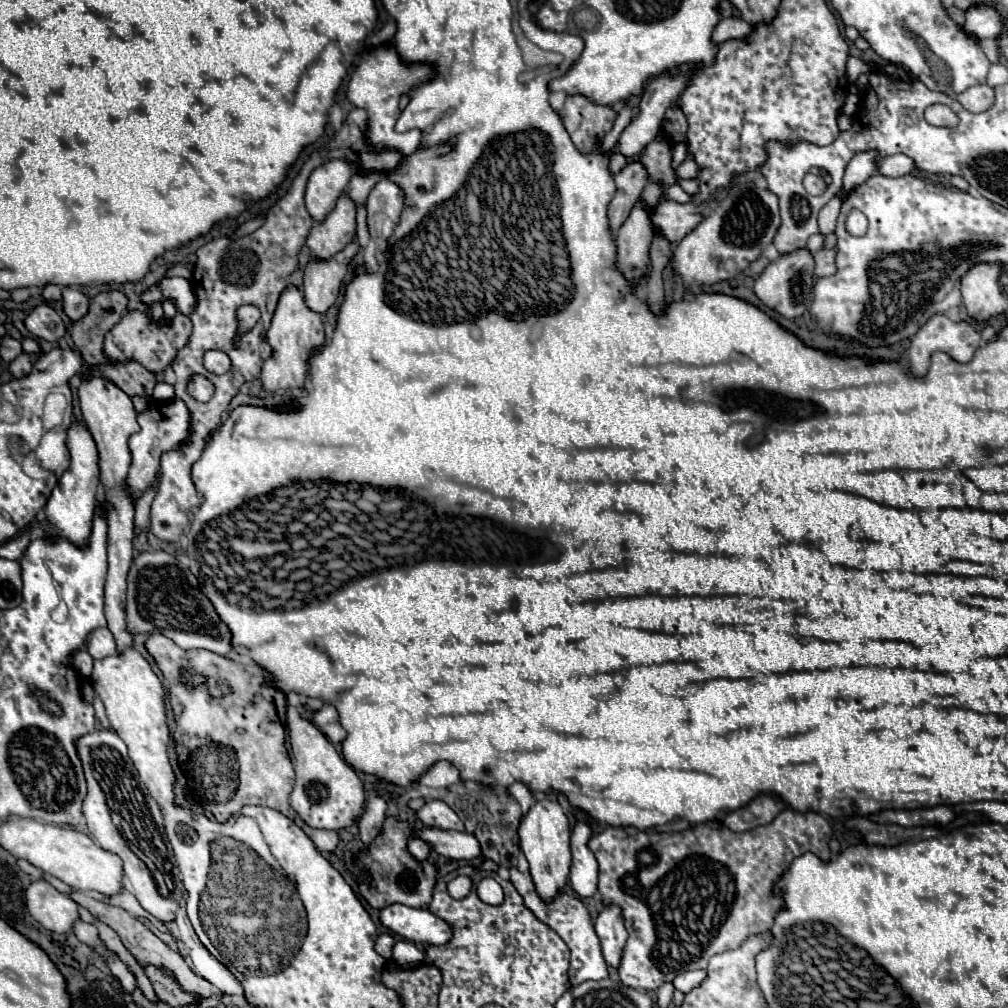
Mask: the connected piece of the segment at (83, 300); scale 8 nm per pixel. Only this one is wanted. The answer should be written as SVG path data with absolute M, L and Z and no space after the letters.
M64 288L62 300L64 300L64 314L74 322L80 320L88 312L88 298L80 290Z

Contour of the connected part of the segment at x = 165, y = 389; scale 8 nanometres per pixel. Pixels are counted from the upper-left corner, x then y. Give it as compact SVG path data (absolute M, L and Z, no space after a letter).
M158 382L156 388L154 388L154 396L152 398L160 400L160 402L170 402L174 398L174 386L170 386L166 382Z

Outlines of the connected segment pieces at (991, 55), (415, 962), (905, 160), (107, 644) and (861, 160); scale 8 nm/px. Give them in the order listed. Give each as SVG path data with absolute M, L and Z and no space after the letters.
M990 38L990 40L980 40L980 46L984 50L984 54L988 56L990 62L998 62L998 46L996 46L996 40Z
M396 942L394 950L392 950L392 960L404 970L416 968L424 962L424 952L412 942Z
M894 154L894 156L886 156L876 164L876 172L888 178L898 178L898 176L906 176L914 170L914 162L908 156L902 154Z
M96 628L88 640L88 652L92 658L106 658L116 654L116 642L108 628Z
M862 152L858 156L854 156L846 168L846 174L844 174L844 186L842 186L842 192L850 192L854 190L856 186L864 184L872 174L874 174L874 152Z

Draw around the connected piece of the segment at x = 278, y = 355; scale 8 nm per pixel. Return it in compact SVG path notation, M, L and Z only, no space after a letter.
M288 286L286 292L282 292L276 312L272 316L272 326L266 332L266 338L272 346L272 356L262 364L262 374L260 382L266 394L274 394L278 388L282 390L304 390L310 364L308 360L316 354L316 350L322 348L324 344L324 324L322 316L316 312L310 312L304 304L304 296L298 288Z

